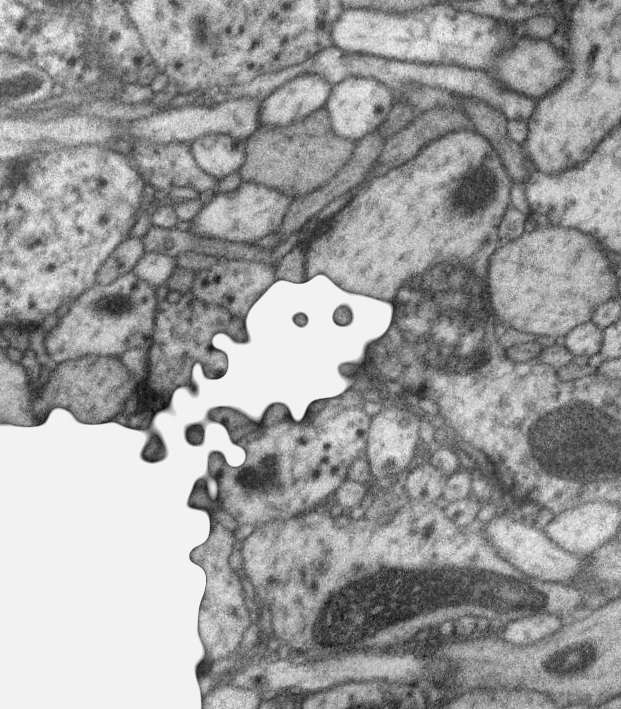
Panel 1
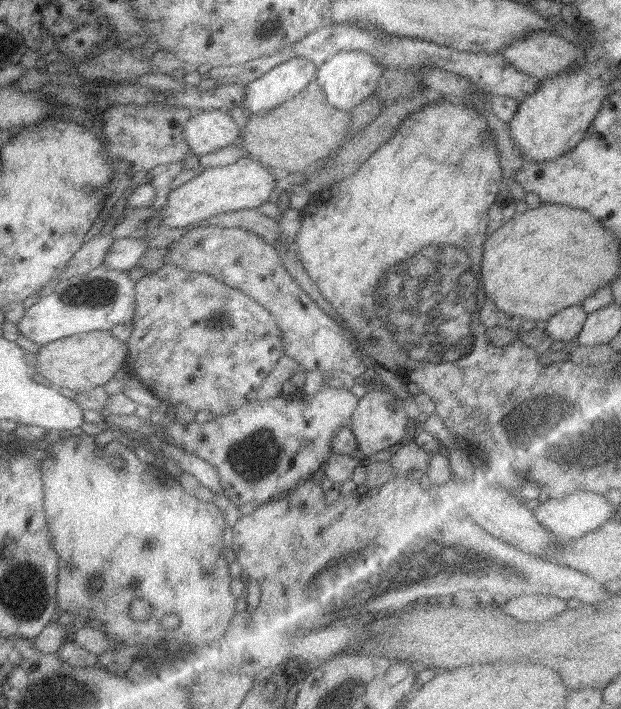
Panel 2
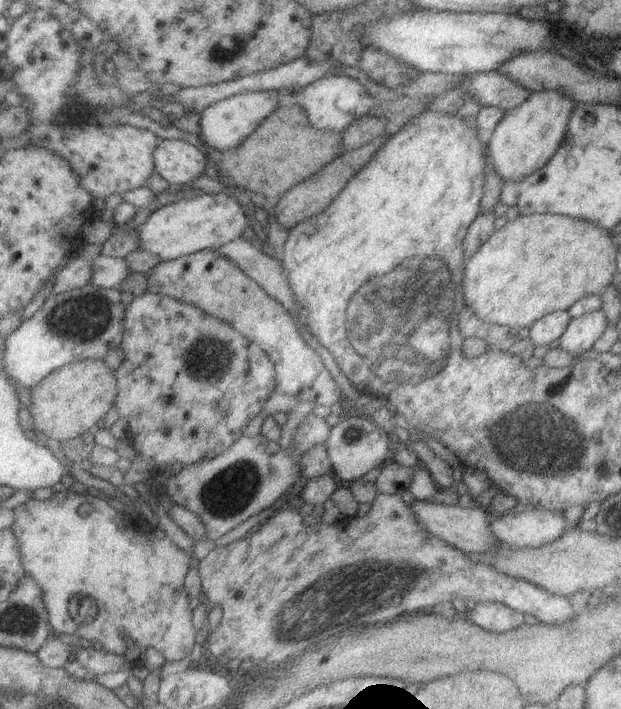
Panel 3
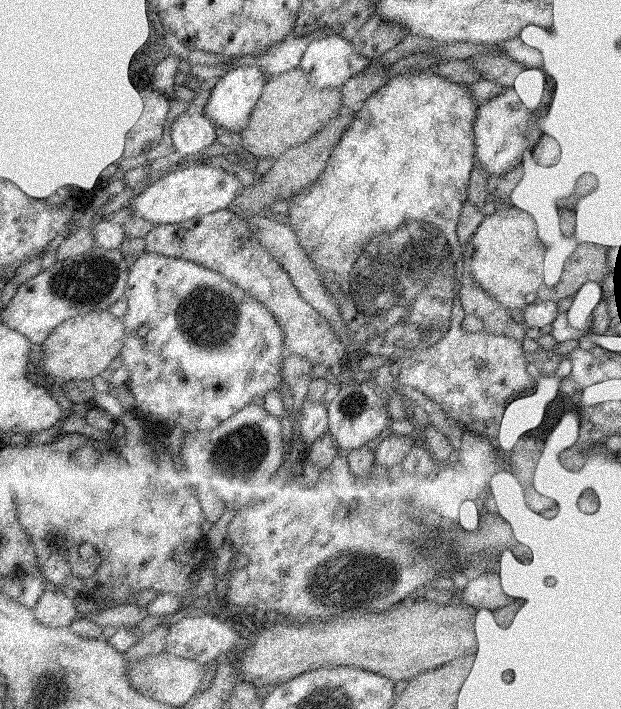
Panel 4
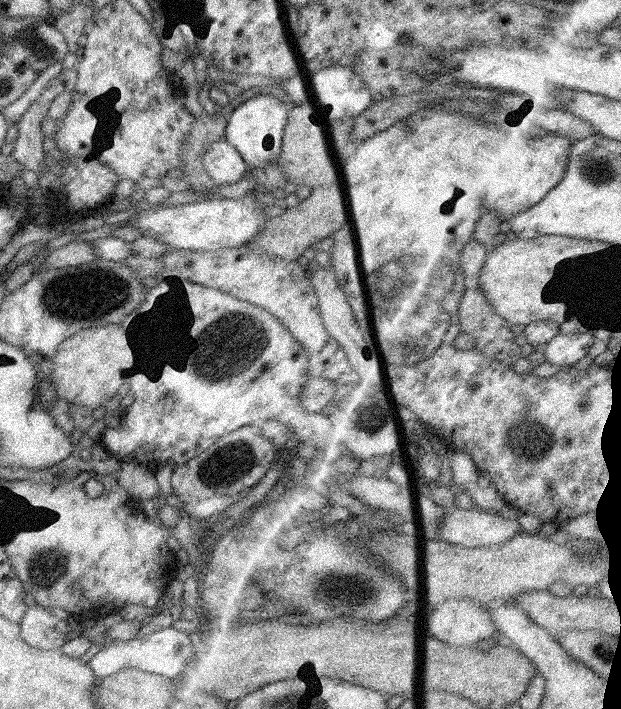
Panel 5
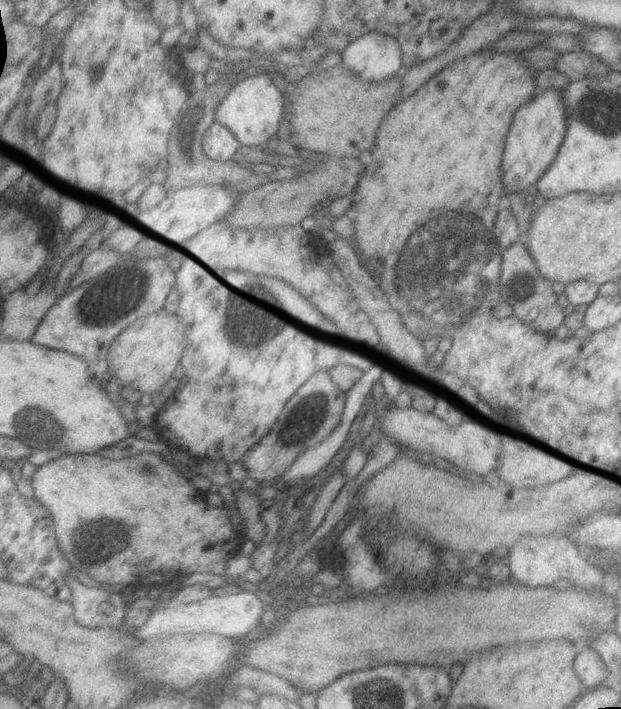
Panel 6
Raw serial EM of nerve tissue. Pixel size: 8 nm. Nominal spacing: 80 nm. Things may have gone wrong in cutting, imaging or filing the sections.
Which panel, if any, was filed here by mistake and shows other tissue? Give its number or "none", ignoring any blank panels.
none

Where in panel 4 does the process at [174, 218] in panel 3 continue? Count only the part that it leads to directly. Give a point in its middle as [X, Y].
[196, 190]

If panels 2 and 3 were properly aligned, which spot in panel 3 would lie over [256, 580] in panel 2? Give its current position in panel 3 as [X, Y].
[218, 612]

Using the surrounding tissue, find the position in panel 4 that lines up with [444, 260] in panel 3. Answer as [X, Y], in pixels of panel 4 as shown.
[441, 234]

